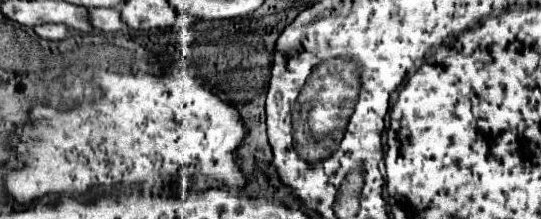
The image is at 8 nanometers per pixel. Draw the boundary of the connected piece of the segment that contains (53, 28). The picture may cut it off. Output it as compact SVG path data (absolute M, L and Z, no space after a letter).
M41 24L41 26L35 26L35 32L45 40L63 40L69 28L65 24Z

